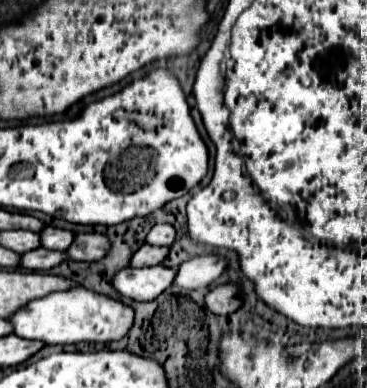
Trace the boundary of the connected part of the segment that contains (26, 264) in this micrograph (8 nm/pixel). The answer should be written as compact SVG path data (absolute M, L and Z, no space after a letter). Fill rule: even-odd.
M35 248L35 250L29 250L29 252L21 254L21 268L27 268L27 270L51 270L53 266L61 264L65 258L67 258L65 252Z

